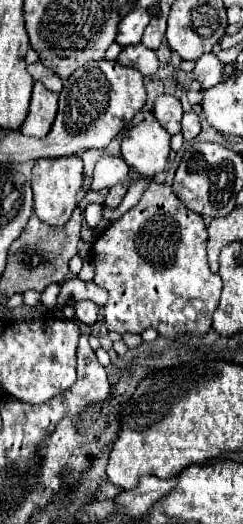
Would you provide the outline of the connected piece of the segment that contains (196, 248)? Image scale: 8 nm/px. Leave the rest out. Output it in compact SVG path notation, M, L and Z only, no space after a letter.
M152 182L142 200L132 206L122 218L114 220L94 242L94 282L108 290L108 302L104 306L104 320L110 332L142 334L154 328L160 336L176 340L178 336L206 336L212 328L212 312L220 300L222 280L212 274L206 260L206 224L200 214L188 210L170 186Z

